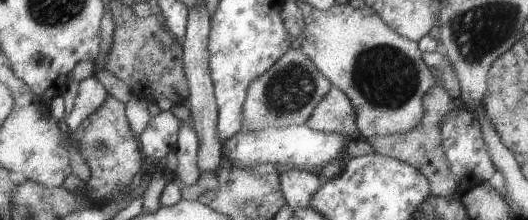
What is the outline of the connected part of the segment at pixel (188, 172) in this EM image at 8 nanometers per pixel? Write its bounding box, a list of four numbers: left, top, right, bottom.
[175,123,201,185]

